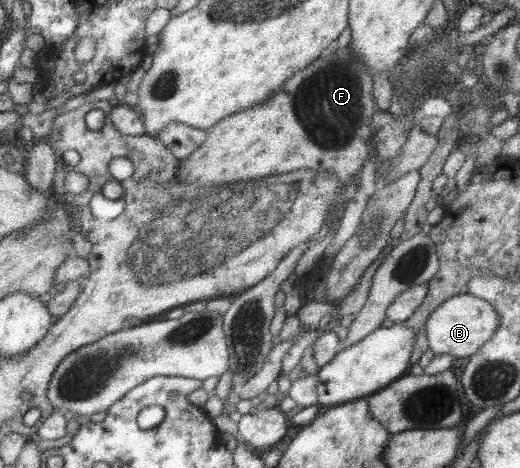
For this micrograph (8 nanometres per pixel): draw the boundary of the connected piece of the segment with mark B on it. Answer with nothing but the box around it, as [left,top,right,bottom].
[425,292,499,358]

